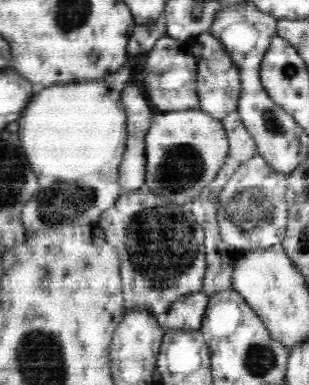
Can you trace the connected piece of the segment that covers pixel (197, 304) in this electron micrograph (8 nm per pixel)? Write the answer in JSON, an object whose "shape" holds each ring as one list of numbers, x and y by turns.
{"shape":[[195,292,175,300,165,313,167,320,159,325,161,333,164,334,168,329,198,330,208,302,209,296,204,292]]}

